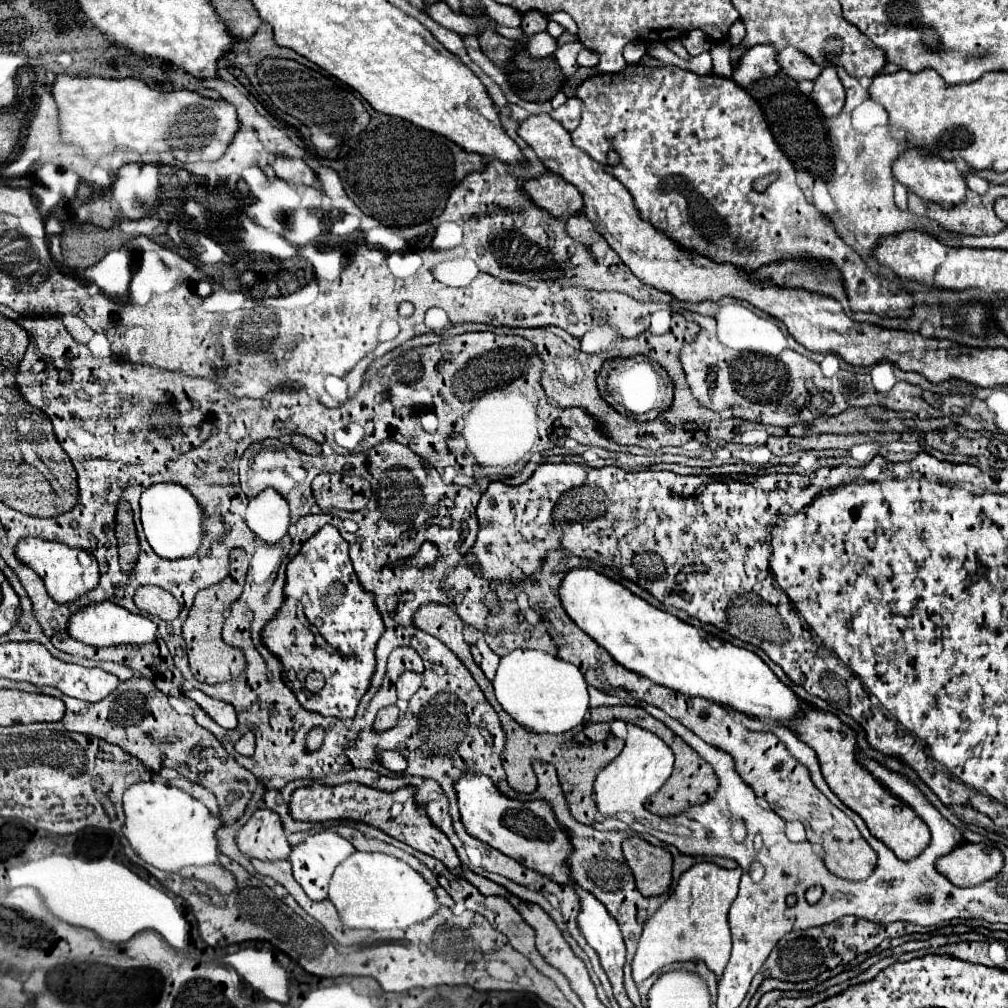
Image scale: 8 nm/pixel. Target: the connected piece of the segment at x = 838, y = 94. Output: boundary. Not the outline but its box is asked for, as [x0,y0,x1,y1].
[812,67,846,117]

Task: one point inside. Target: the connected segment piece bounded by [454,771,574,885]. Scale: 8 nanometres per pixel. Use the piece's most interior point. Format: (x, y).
(528, 832)

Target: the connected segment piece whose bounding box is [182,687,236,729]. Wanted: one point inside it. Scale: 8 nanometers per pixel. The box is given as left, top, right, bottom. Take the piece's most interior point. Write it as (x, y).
(224, 714)

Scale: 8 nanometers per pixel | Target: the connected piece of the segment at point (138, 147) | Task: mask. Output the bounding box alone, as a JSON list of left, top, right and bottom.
[52,75,238,161]

